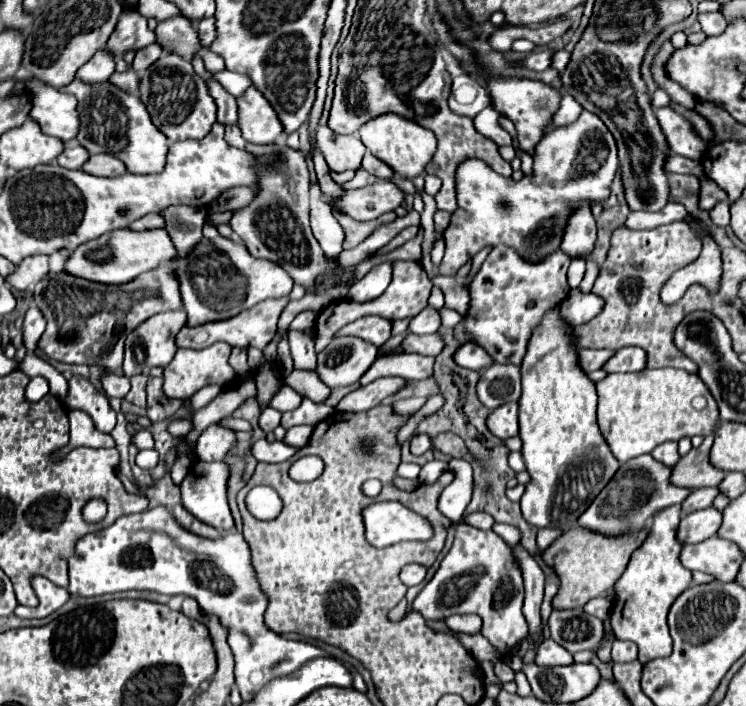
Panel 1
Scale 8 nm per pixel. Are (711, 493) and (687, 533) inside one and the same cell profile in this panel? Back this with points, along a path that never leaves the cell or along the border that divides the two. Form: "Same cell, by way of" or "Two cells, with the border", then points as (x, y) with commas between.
Two cells, with the border (683, 515), (688, 515), (692, 512), (697, 512), (698, 510), (703, 510), (712, 507)

